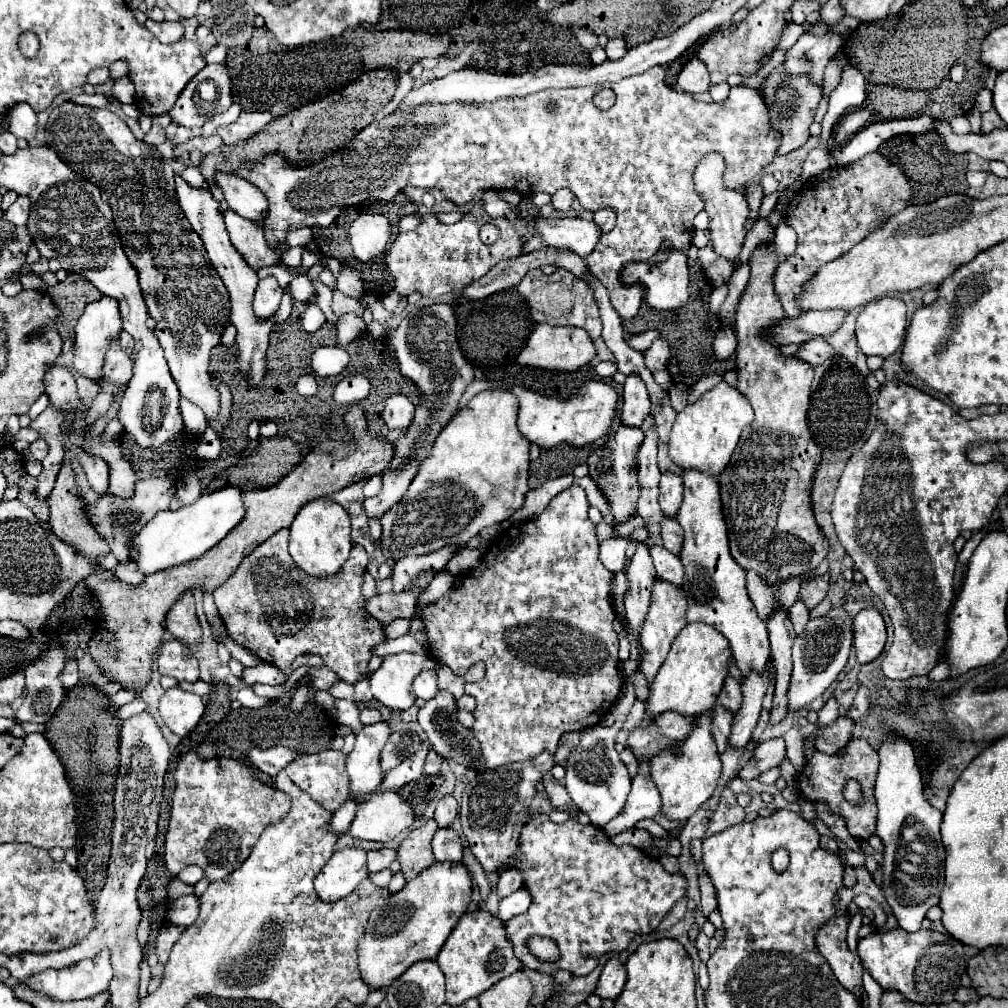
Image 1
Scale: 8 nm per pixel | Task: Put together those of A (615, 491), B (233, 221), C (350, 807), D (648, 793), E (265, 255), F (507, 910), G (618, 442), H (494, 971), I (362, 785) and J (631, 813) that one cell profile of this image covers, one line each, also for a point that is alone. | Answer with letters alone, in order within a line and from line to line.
A G
B E
C
D J
F
H
I

